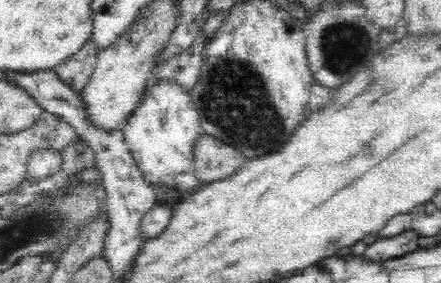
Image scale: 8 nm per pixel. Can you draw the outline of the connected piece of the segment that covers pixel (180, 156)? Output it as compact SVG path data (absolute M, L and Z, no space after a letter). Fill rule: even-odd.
M154 77L120 130L123 142L149 185L169 185L180 193L200 187L193 168L193 147L204 131L191 93L176 80Z

